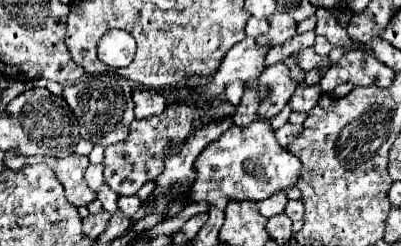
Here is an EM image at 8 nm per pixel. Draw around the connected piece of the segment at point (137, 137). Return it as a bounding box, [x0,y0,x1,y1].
[105,103,193,195]

